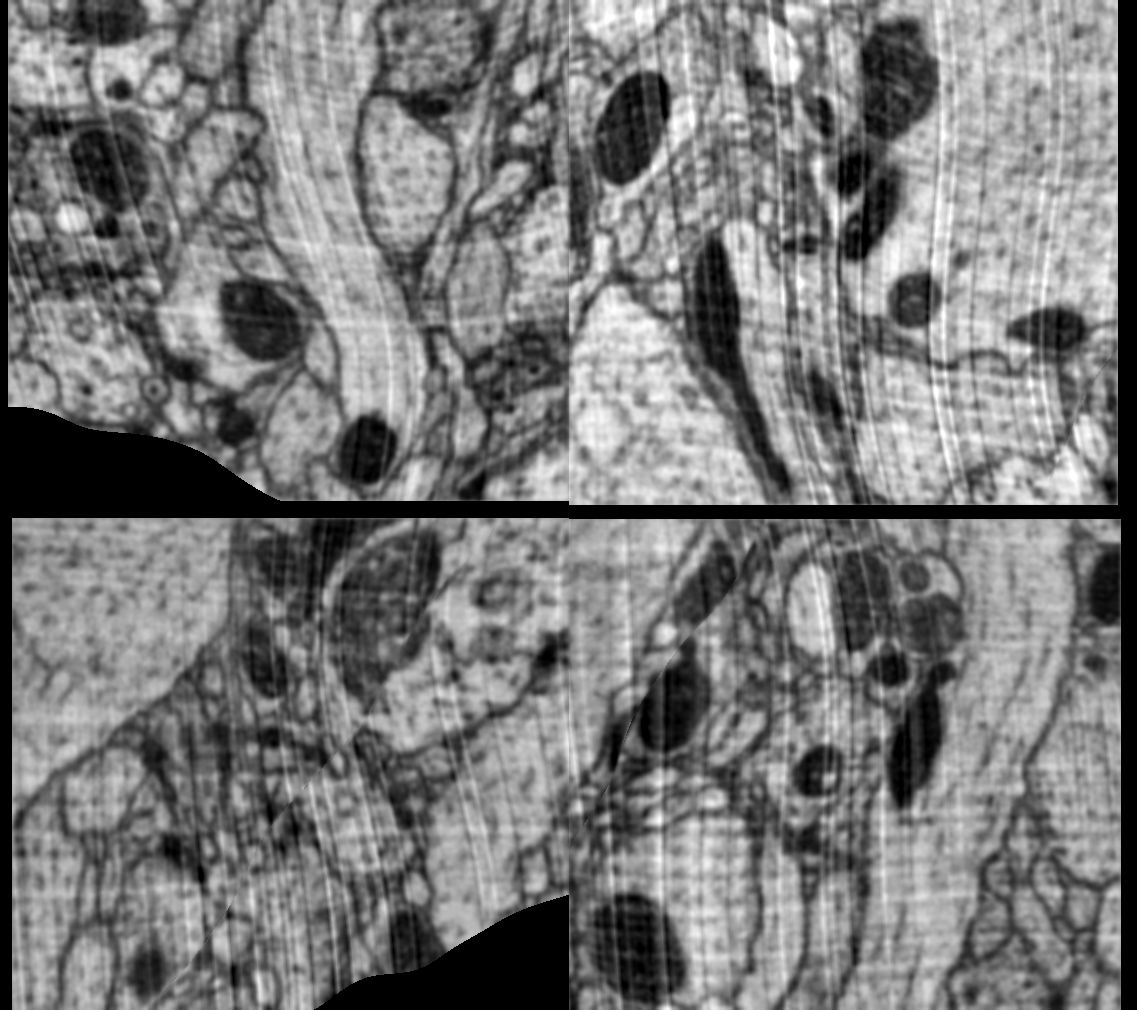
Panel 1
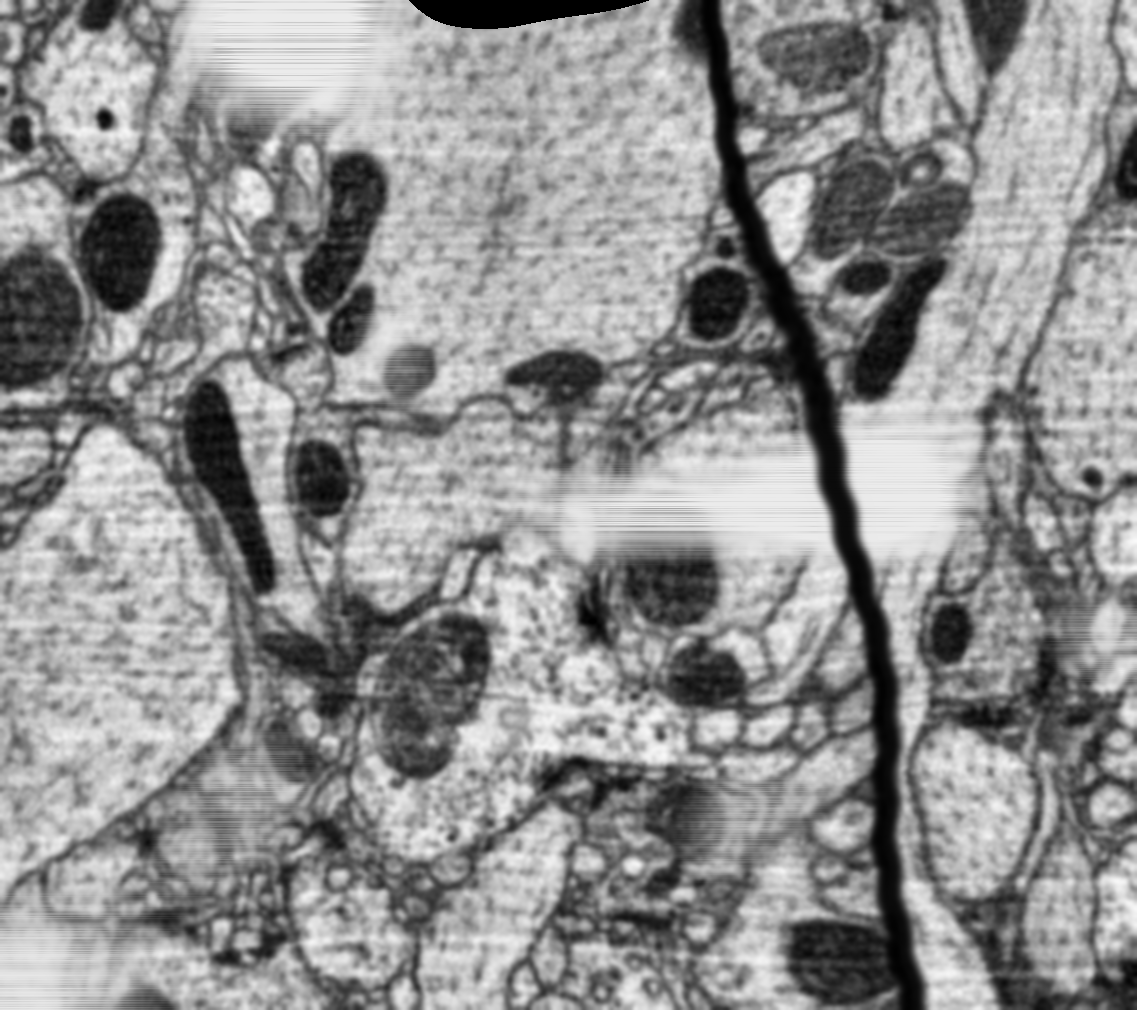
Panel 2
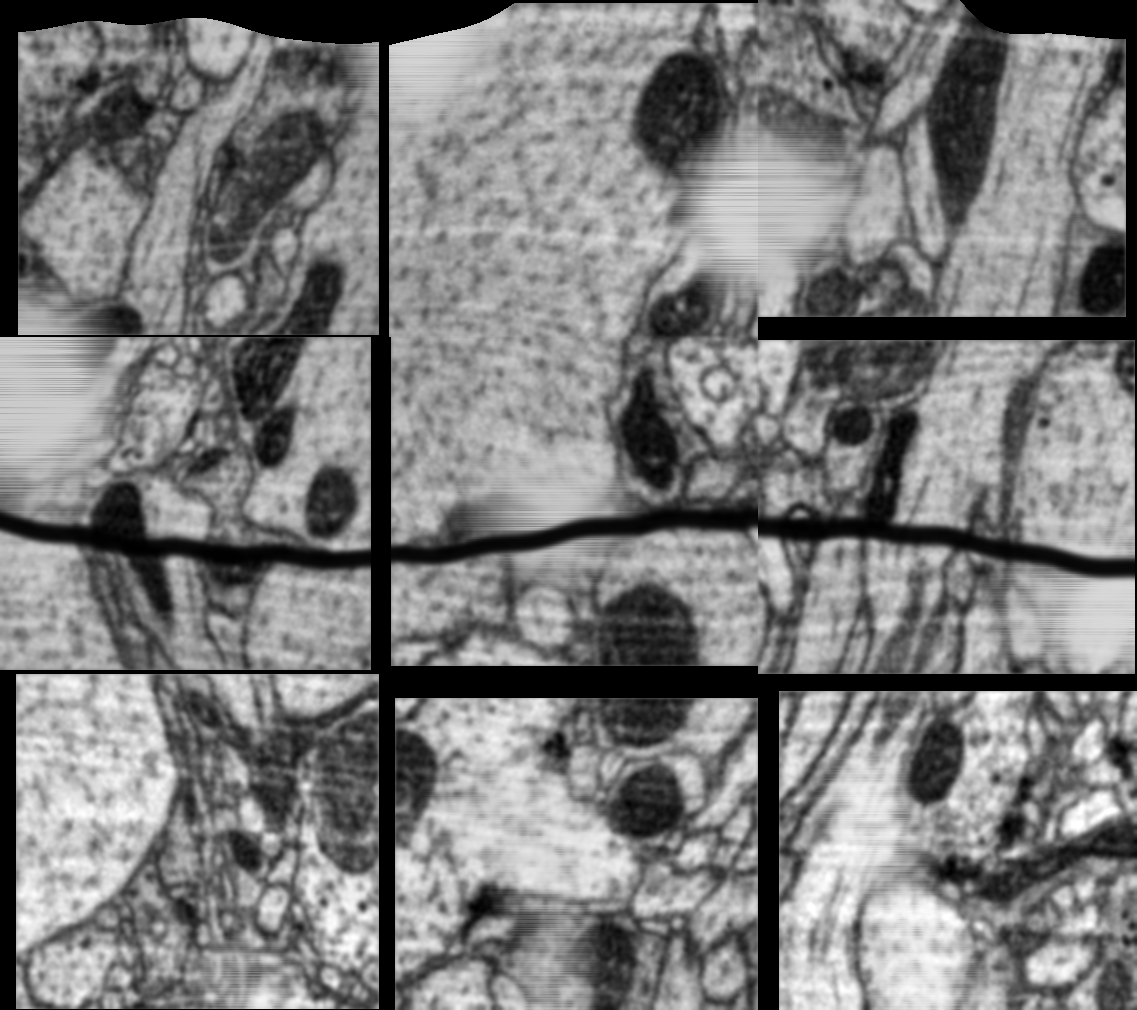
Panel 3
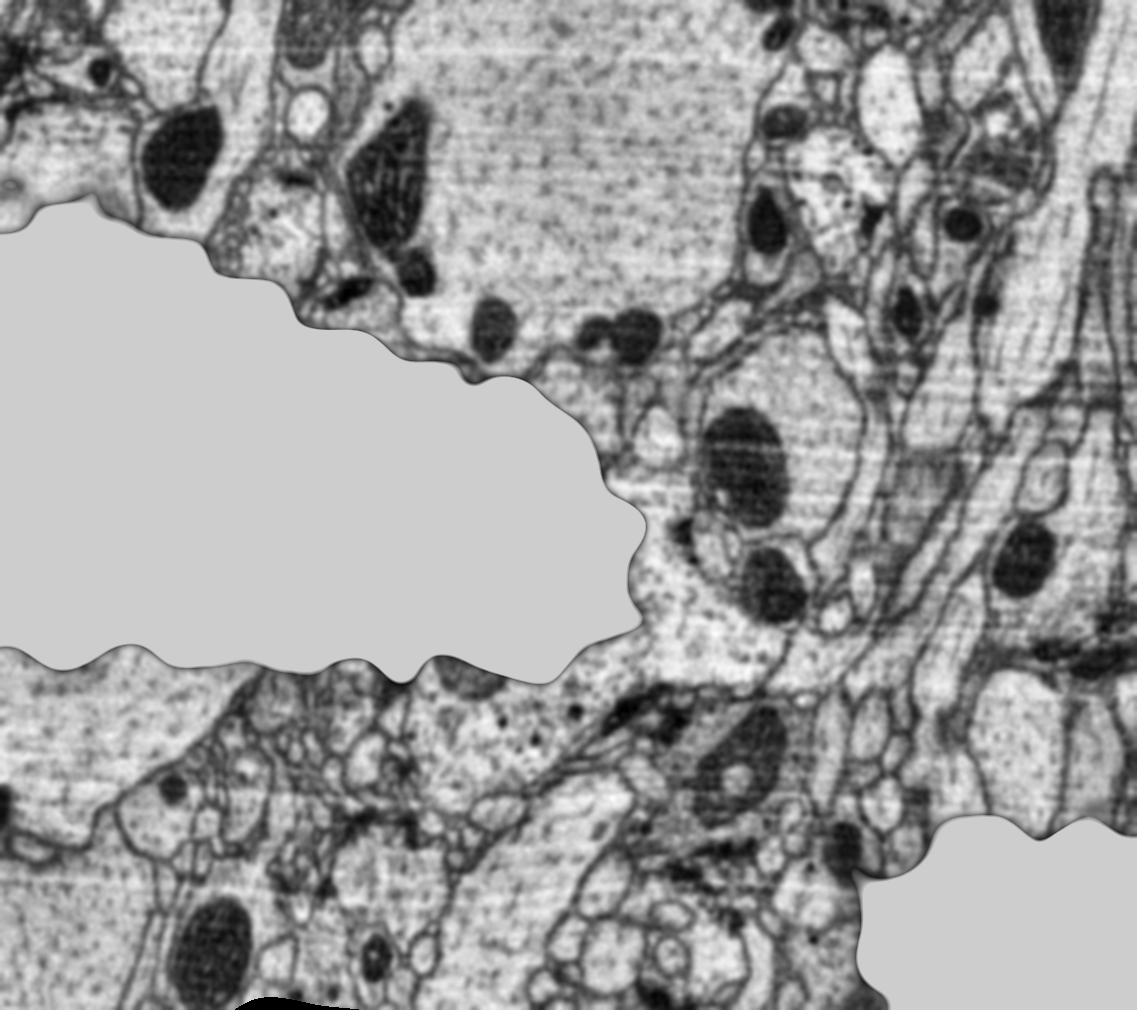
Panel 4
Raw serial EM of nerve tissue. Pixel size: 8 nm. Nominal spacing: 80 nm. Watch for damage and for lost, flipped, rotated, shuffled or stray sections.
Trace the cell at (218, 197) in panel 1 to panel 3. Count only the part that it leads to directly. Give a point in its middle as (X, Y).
(725, 973)

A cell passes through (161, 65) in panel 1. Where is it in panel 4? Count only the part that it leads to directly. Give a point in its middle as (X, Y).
(836, 616)

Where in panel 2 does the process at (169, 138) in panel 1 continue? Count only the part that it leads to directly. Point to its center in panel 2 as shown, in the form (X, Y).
(753, 767)

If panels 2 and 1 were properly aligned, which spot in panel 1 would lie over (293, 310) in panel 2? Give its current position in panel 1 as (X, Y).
(806, 196)

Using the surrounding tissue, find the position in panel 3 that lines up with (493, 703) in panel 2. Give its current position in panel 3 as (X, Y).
(425, 828)

